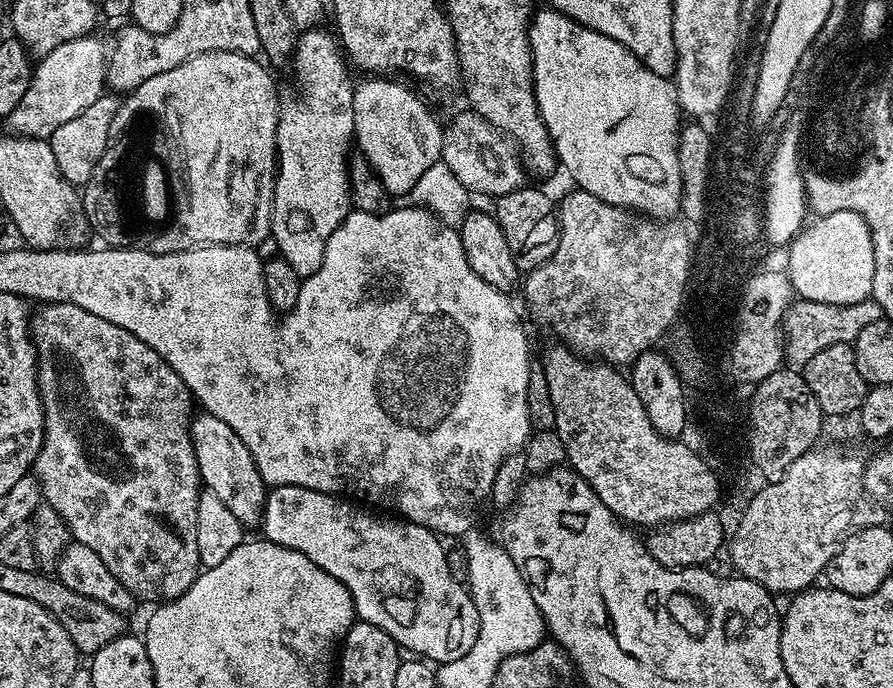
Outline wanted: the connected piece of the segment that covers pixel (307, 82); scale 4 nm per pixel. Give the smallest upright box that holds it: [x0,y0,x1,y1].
[272,26,354,276]

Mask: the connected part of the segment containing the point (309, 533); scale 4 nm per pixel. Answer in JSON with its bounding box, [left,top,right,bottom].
[263,486,480,666]

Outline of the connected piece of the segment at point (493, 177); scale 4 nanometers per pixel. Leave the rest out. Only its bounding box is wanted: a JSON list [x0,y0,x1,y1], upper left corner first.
[442,110,526,196]

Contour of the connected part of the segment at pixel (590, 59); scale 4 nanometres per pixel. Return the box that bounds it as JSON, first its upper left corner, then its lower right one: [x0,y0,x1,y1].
[528,6,682,218]

